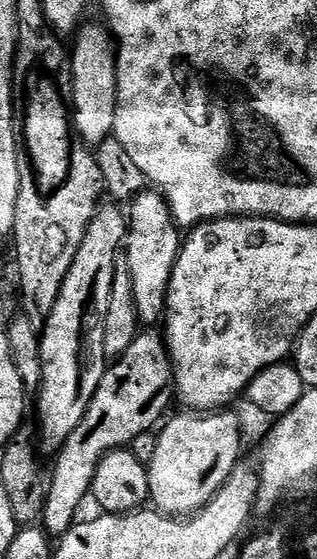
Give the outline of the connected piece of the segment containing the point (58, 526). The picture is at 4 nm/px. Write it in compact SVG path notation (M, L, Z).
M153 330L138 334L135 342L127 346L127 354L116 357L106 367L99 390L95 390L87 414L83 414L83 422L79 422L79 426L75 426L73 433L60 445L58 452L61 453L57 456L53 477L47 480L43 527L50 537L65 536L73 527L81 503L90 499L95 470L101 459L109 452L132 445L139 434L153 432L162 423L161 415L174 388L173 361L169 359L168 347Z

